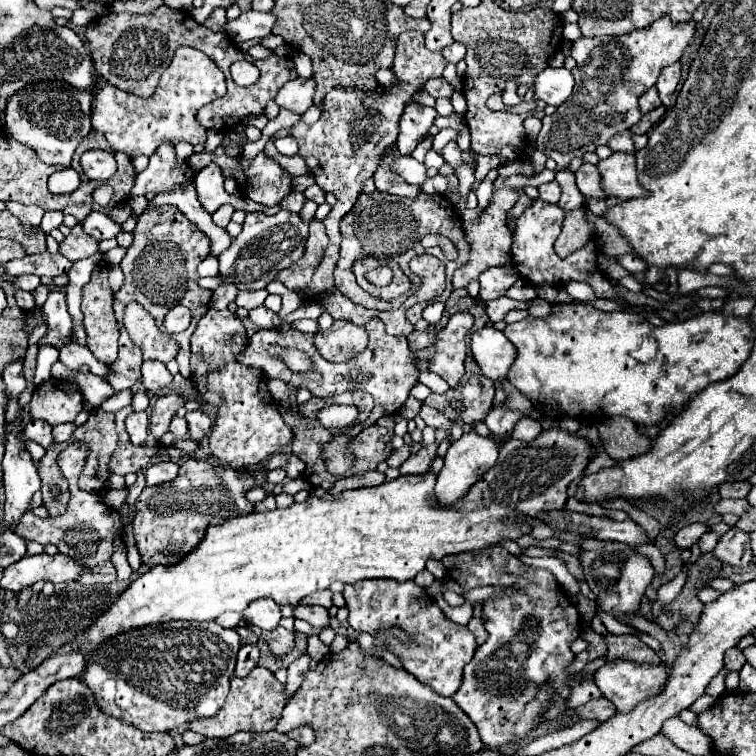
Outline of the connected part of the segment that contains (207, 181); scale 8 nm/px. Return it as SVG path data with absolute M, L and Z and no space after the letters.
M209 163L201 171L197 171L197 175L195 175L195 189L197 189L197 195L199 195L201 205L209 213L215 213L224 204L233 205L235 210L248 212L259 212L267 208L267 206L255 203L249 198L246 199L244 196L240 196L239 199L239 195L237 194L230 195L229 193L225 193L221 167L215 165L215 163Z

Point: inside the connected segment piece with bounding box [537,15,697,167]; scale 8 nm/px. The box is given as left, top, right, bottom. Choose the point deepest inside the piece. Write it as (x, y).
(612, 72)

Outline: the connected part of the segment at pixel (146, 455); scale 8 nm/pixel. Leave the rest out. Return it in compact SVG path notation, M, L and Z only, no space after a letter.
M131 407L121 409L115 415L115 423L117 423L117 435L119 435L119 443L117 449L111 455L109 461L109 469L111 473L119 473L119 475L127 475L127 473L135 473L137 469L145 469L151 463L151 457L155 455L153 449L149 447L135 447L131 445L127 431L125 431L125 419L131 413Z

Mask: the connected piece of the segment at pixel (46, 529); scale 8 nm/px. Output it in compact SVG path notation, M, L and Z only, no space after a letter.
M71 489L71 499L69 499L67 511L63 515L41 519L41 517L33 515L31 511L27 511L19 519L19 523L13 527L13 531L17 535L21 535L25 541L37 541L41 545L53 543L53 545L59 547L59 553L71 555L79 561L85 559L85 563L91 567L91 571L85 573L85 577L79 577L79 581L85 583L85 585L115 581L115 567L111 563L111 553L113 553L111 545L113 545L113 537L121 535L119 515L117 515L117 527L115 527L115 511L105 507L103 503L99 503L95 493L87 493L87 491L81 491L81 489L77 489L77 491Z

